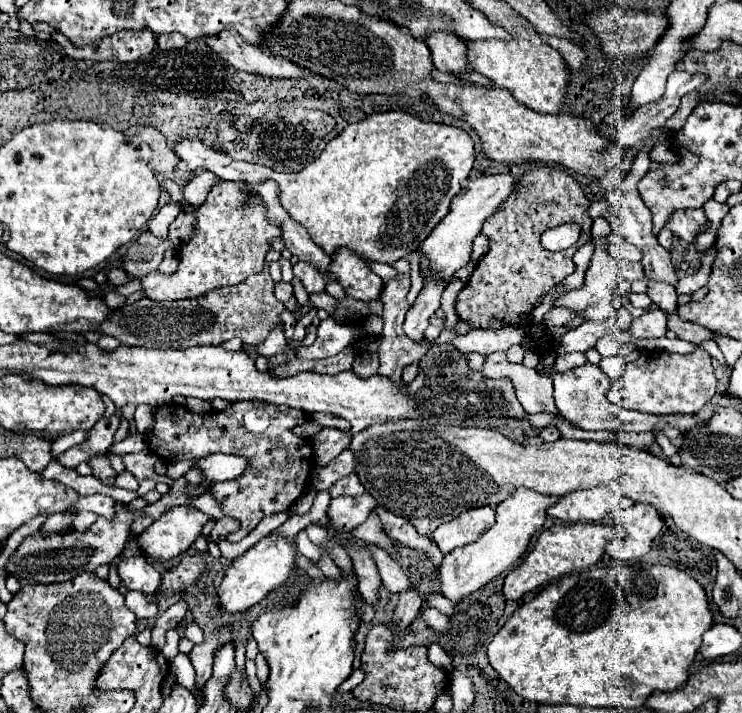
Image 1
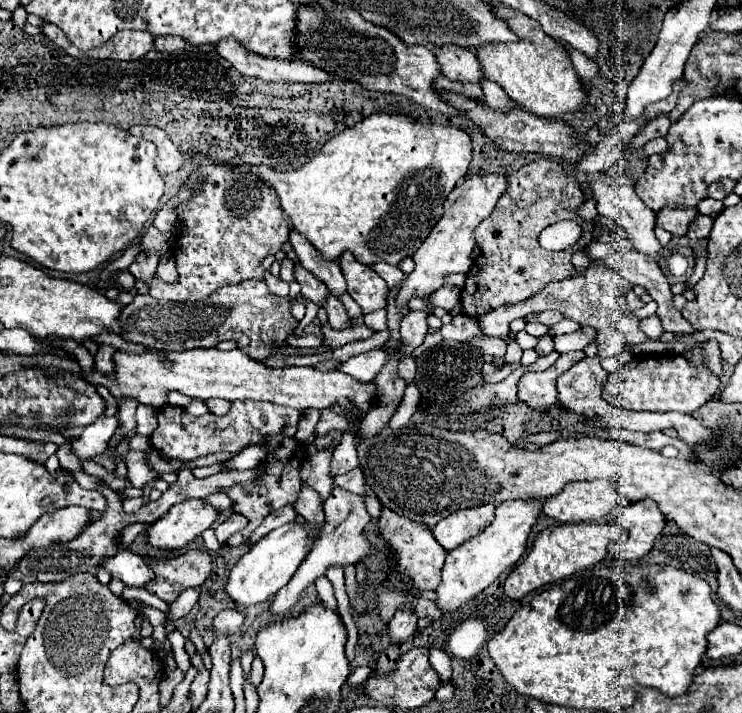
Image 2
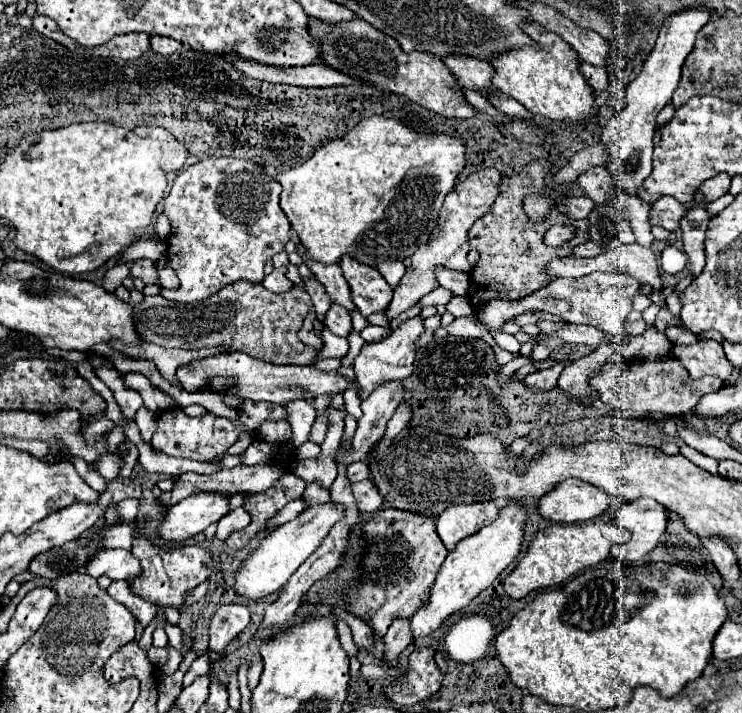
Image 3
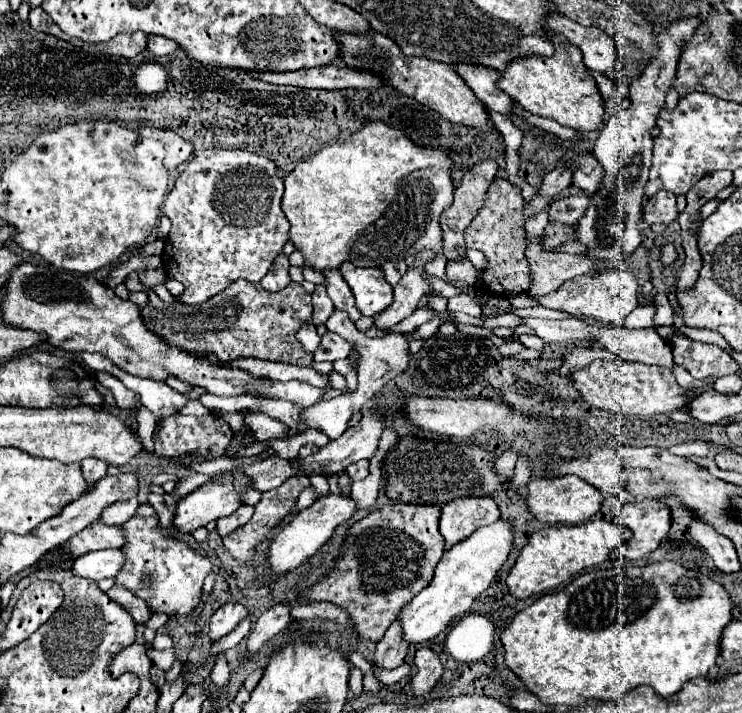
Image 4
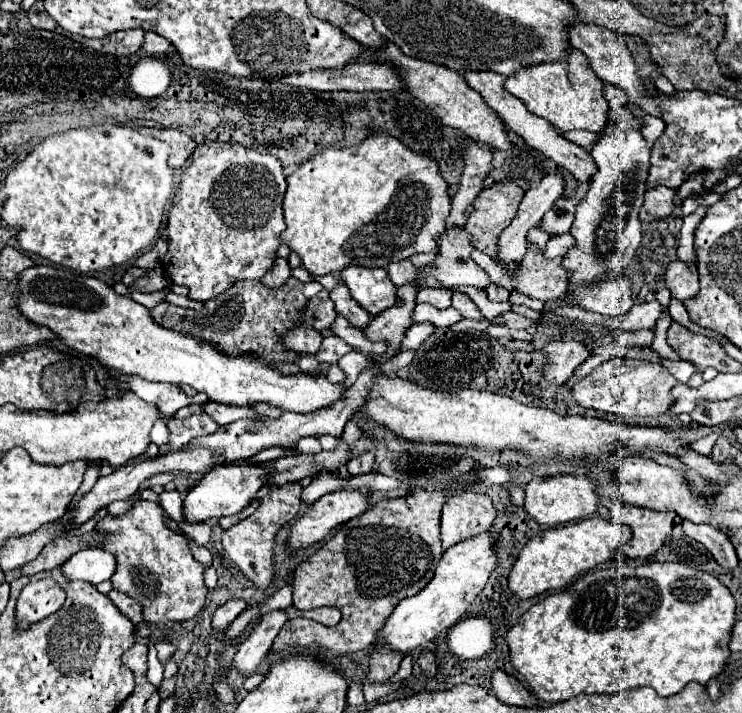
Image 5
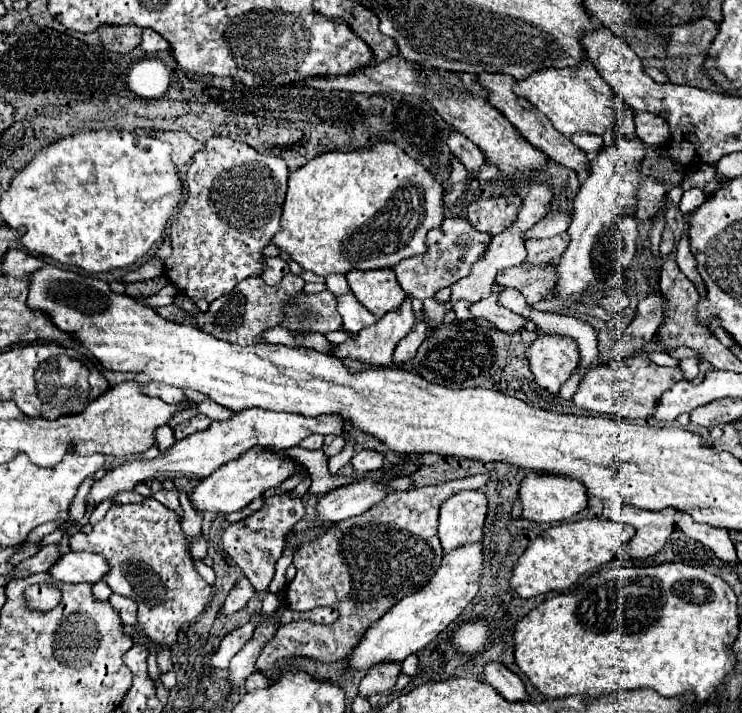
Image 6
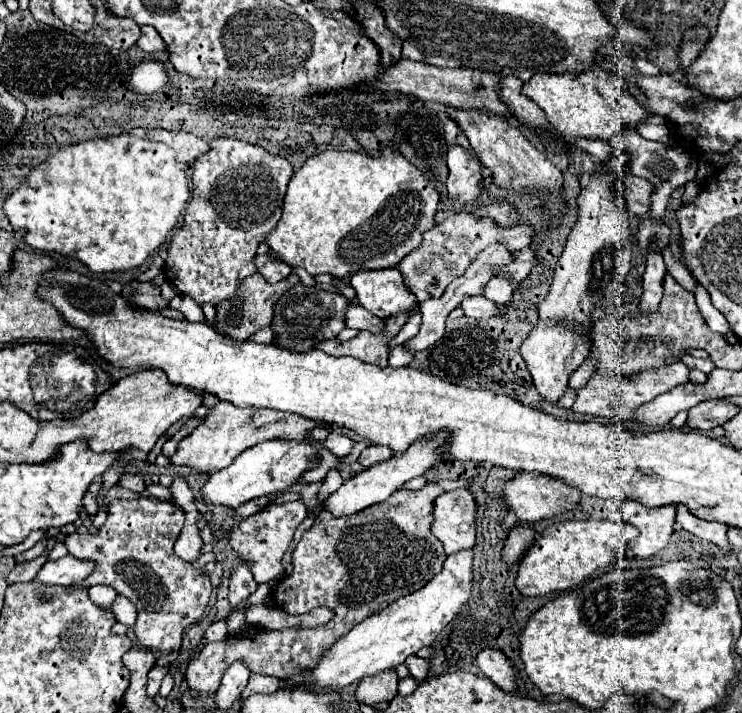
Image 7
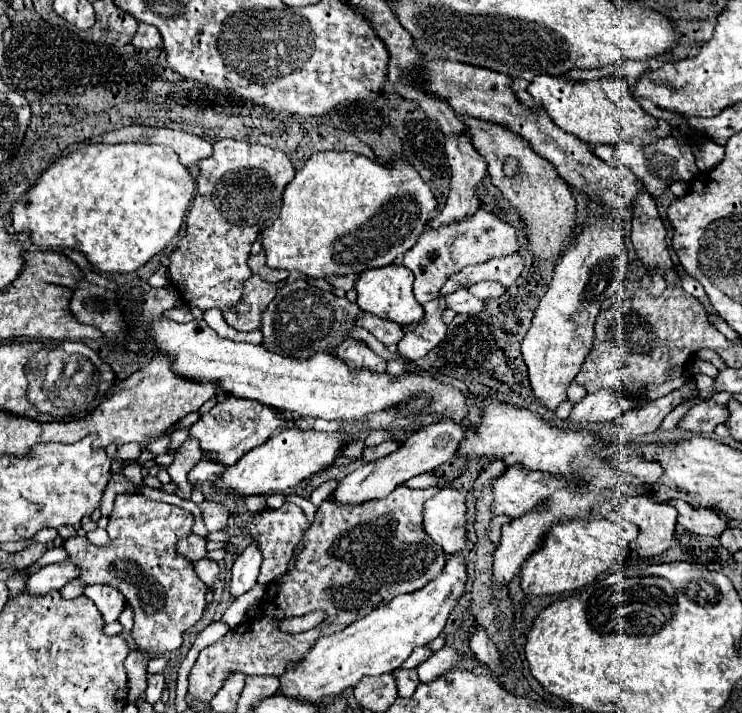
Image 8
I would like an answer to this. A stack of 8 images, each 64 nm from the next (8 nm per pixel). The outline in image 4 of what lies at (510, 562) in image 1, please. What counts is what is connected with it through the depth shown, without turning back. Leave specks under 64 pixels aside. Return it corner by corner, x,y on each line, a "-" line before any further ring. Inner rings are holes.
498,520
492,526
476,530
470,538
446,550
436,566
432,582
422,592
418,592
416,598
404,604
398,614
398,622
402,624
402,640
406,644
422,644
444,632
450,626
450,622
456,616
462,616
472,606
476,596
488,588
496,572
506,562
510,548
512,548
510,522

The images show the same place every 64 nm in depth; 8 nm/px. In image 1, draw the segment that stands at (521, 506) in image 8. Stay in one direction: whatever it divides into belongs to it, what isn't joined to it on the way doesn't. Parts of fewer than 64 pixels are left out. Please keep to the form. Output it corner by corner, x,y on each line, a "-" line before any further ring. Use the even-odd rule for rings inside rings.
598,484
560,496
558,502
548,508
546,514
564,522
598,522
620,502
622,494
618,496
616,490
608,484

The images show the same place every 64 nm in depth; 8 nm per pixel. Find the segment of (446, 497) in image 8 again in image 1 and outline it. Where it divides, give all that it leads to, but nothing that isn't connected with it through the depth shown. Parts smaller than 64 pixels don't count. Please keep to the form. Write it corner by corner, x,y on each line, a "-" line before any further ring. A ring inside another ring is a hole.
480,506
474,510
466,510
460,516
456,516
450,522
440,524
432,538
438,544
438,548
448,554
458,546
466,546
474,540
478,540
488,528
494,524
494,508
492,506

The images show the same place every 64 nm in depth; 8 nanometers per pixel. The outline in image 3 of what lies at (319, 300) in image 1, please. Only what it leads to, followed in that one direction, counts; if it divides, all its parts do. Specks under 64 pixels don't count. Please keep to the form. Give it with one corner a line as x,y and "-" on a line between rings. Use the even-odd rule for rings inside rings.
332,304
332,308
328,310
328,320
324,320
324,324
328,322
328,330
330,332
336,332
338,336
350,336
352,332
352,320
350,320
350,314
344,306
338,306
338,304

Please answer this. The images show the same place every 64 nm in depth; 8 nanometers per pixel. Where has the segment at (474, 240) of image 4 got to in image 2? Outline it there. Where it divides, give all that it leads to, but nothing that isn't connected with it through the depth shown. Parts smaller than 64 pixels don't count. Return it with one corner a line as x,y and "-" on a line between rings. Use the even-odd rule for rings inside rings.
538,158
538,160
522,166
518,172
510,174
508,176
508,190
500,196
494,212
488,218
484,218
476,226
476,230
474,230
474,240
476,240
476,246
480,248
480,254
476,256
474,266
466,274
466,286
464,286
462,298
460,298
464,314
468,314
472,318
478,318
478,316
490,312
492,308
496,308
500,304
522,302
522,300
534,296
536,292
540,292
552,280
564,280
570,274
570,270
572,270
572,262
570,262
572,254
578,252
578,250
582,250
588,242
594,240
594,236
592,236
594,222
576,216
576,208
582,202
584,202
584,196
582,196
578,178
566,174
562,170
562,166
556,160
552,160
552,158
-
560,220
574,220
574,222
578,222
582,226
582,236
580,236
580,240
576,244
572,244
566,250
548,252
548,250
544,250
540,246
538,236
540,236
540,232
546,226
556,224

